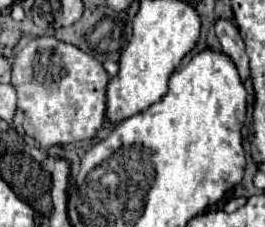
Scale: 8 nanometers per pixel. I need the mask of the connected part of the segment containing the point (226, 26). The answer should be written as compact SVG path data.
M218 19L216 21L216 35L218 35L218 41L224 49L224 53L228 53L232 57L232 61L236 63L238 71L240 71L240 79L246 81L248 77L248 55L246 55L246 45L240 37L240 31L238 27L234 25L232 19Z

